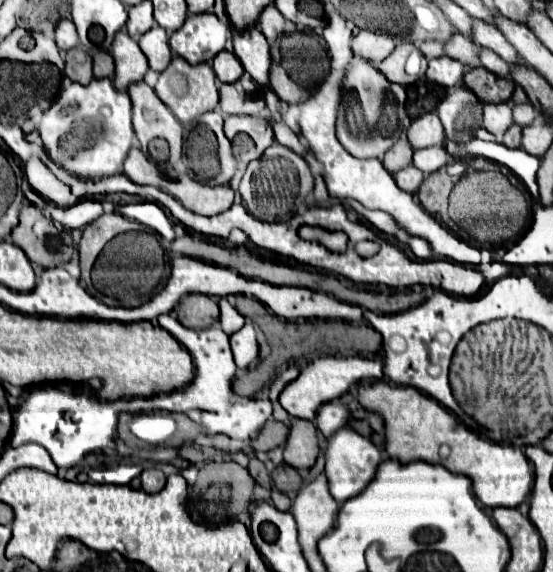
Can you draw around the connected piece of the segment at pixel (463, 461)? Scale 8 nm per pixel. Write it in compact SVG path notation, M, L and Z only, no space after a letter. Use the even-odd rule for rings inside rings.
M376 381L372 385L358 387L358 401L366 411L376 413L384 419L386 451L392 459L412 463L426 461L444 465L452 473L470 477L474 495L486 507L518 507L532 489L532 465L528 457L512 445L500 445L490 439L482 439L460 423L446 407L438 405L432 397L426 397L418 389ZM448 447L448 455L442 457L440 449Z

